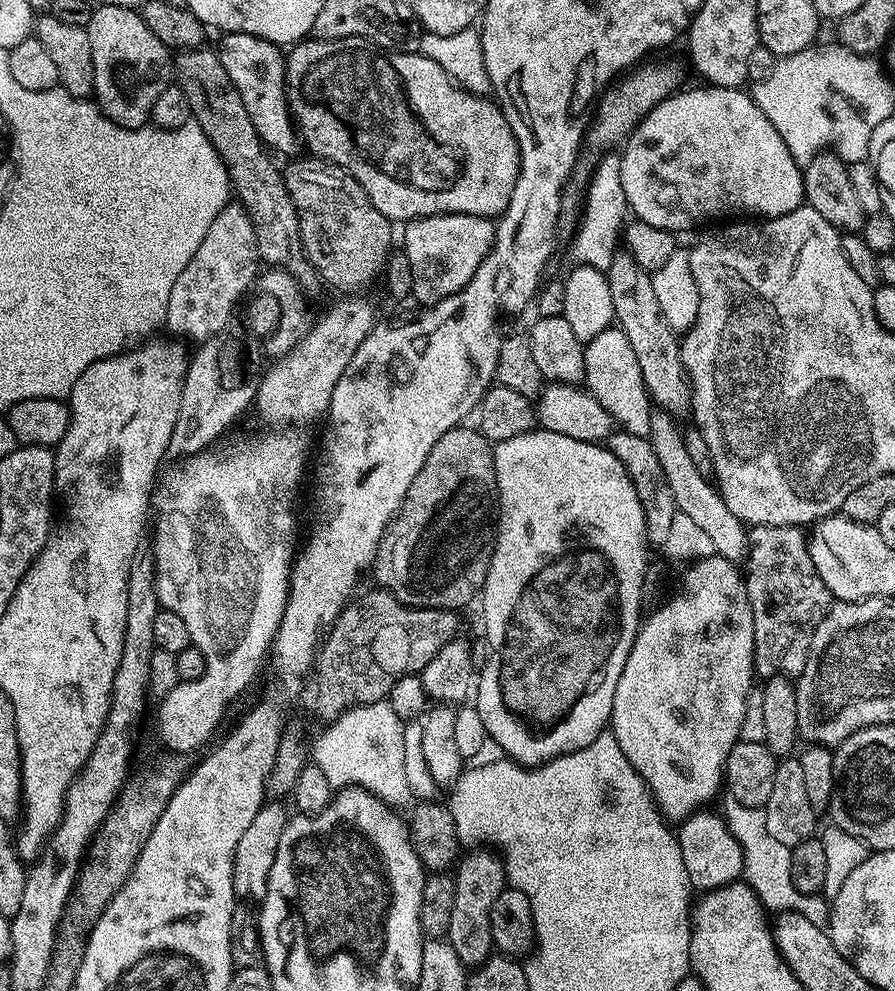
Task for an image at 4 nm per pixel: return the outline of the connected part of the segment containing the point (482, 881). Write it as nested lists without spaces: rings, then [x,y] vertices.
[[[472,850],[472,852],[467,856],[467,854],[461,855],[459,857],[458,863],[454,868],[454,879],[456,885],[454,886],[454,910],[450,913],[450,926],[448,927],[447,941],[450,946],[454,946],[454,954],[458,954],[458,958],[466,966],[479,966],[488,959],[489,956],[493,955],[494,945],[492,943],[492,931],[490,930],[490,910],[494,906],[494,898],[498,898],[498,894],[502,894],[506,887],[506,873],[504,871],[504,862],[500,859],[499,855],[492,850]]]

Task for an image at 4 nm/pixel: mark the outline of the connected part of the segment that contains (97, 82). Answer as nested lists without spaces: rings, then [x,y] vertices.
[[[99,6],[93,11],[90,22],[87,26],[88,37],[90,38],[90,54],[94,58],[94,93],[95,103],[98,105],[101,112],[106,114],[106,118],[110,118],[110,122],[114,122],[123,128],[142,128],[151,121],[152,107],[157,101],[158,96],[162,94],[166,88],[173,83],[174,80],[174,56],[165,44],[160,41],[158,34],[153,34],[150,26],[146,26],[146,22],[141,18],[139,11],[134,8],[123,8],[122,6]]]

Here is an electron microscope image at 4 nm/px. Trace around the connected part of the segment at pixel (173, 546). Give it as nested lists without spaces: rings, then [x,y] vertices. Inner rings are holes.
[[[272,430],[269,436],[264,436],[261,440],[256,440],[253,444],[240,444],[237,446],[233,452],[228,452],[225,456],[219,456],[215,450],[205,450],[197,454],[197,456],[189,456],[183,462],[177,463],[175,465],[176,469],[168,476],[168,481],[164,484],[164,497],[160,500],[160,513],[155,513],[154,516],[154,527],[150,532],[150,544],[152,540],[152,549],[150,549],[150,555],[152,557],[152,563],[156,570],[156,597],[160,603],[161,608],[166,610],[174,610],[174,614],[178,614],[182,617],[182,622],[186,622],[186,626],[190,629],[190,638],[192,639],[192,647],[197,648],[197,650],[202,654],[202,658],[206,658],[206,670],[202,674],[202,678],[197,680],[181,680],[180,684],[170,690],[170,694],[166,694],[159,701],[160,704],[160,734],[164,738],[164,744],[168,747],[167,751],[172,754],[189,754],[188,752],[196,751],[202,744],[207,745],[209,743],[208,738],[210,736],[215,737],[217,735],[216,727],[220,724],[220,719],[223,718],[224,714],[227,712],[228,707],[231,706],[232,700],[236,699],[252,682],[252,679],[260,672],[260,659],[267,657],[269,655],[272,640],[276,636],[276,631],[278,626],[282,622],[282,614],[286,610],[286,598],[288,597],[288,579],[292,577],[292,562],[298,551],[298,540],[296,544],[296,503],[300,500],[300,479],[304,476],[304,444],[300,440],[292,441],[290,437],[287,436],[287,431],[284,430]]]

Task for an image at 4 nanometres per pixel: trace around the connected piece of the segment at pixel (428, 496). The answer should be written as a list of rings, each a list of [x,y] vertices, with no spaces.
[[[475,427],[451,428],[442,434],[442,438],[438,438],[438,442],[434,442],[434,450],[430,450],[422,470],[418,470],[414,482],[410,482],[404,505],[384,529],[376,560],[370,569],[371,575],[376,575],[375,583],[384,591],[394,594],[403,604],[409,604],[412,608],[460,610],[463,604],[481,595],[496,549],[498,531],[498,493],[493,451],[493,445]]]

